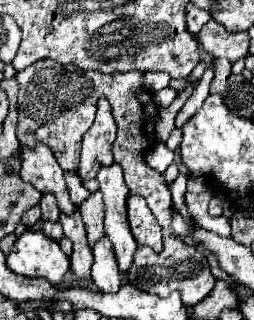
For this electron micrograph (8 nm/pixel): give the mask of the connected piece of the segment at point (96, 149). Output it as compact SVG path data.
M105 98L99 100L97 118L91 126L91 130L83 136L83 148L81 148L81 164L79 164L79 176L81 180L95 178L101 166L113 164L111 146L117 138L117 124L111 116L111 106Z

